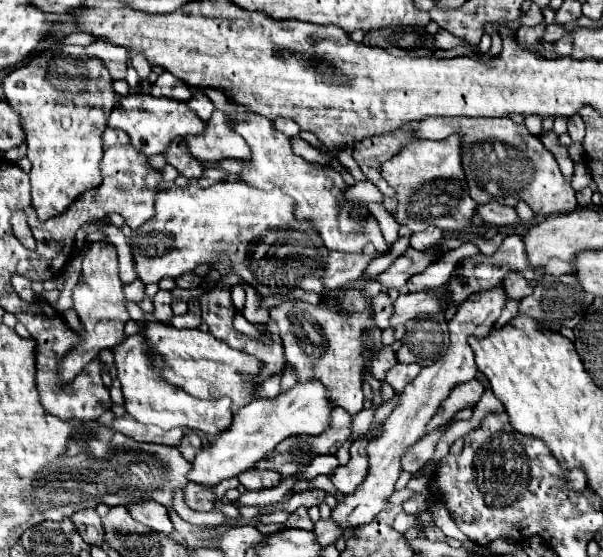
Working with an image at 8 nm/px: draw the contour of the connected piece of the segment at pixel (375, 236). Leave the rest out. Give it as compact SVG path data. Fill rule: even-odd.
M239 111L237 117L229 117L233 127L237 129L237 133L247 139L249 147L251 147L251 159L247 161L249 167L241 171L241 177L247 185L253 185L257 189L263 191L273 191L275 187L281 189L283 193L291 195L295 199L295 215L299 219L311 219L313 227L321 233L325 245L329 249L337 249L337 251L347 251L347 253L359 253L365 243L373 243L377 251L387 251L389 245L385 243L381 229L375 221L375 217L367 215L361 221L351 219L349 211L351 211L351 203L341 205L339 195L343 193L343 189L347 187L347 183L341 179L341 175L337 175L333 169L319 165L319 163L309 163L303 157L295 155L291 149L291 141L287 135L279 133L273 129L271 119L265 119L257 113L249 113L247 121L243 111Z

